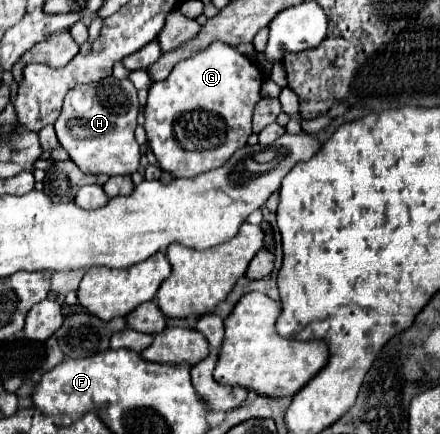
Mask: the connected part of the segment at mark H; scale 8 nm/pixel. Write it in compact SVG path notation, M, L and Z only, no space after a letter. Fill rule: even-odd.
M105 77L99 83L77 85L65 95L61 115L55 123L55 133L61 147L69 153L71 161L81 171L105 175L133 175L139 169L141 157L139 145L135 141L137 109L139 109L137 89L129 79L117 83L113 81L113 77Z

